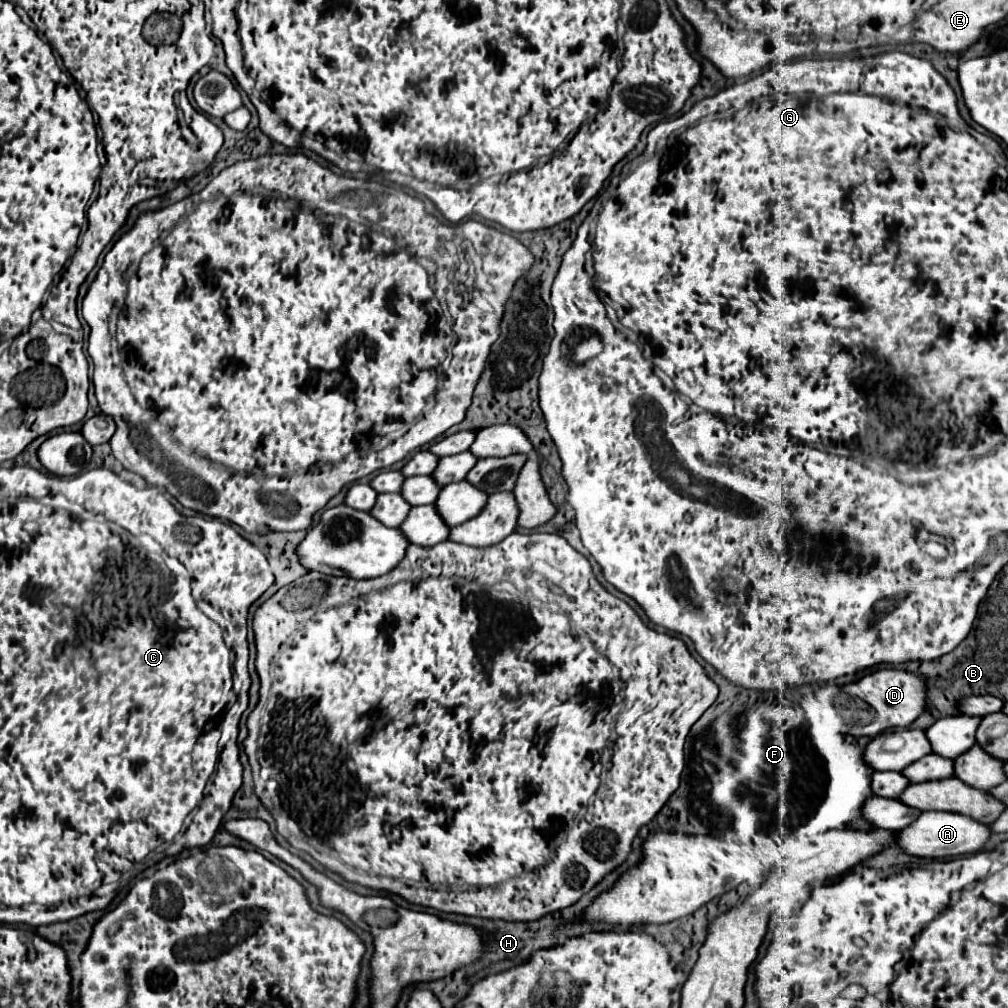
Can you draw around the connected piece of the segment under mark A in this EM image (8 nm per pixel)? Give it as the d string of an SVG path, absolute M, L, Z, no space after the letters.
M926 811L908 827L894 833L894 845L900 847L906 855L924 857L924 859L944 859L944 857L958 857L982 851L984 843L990 837L988 825L976 823L970 817L958 813L942 813L942 811Z

